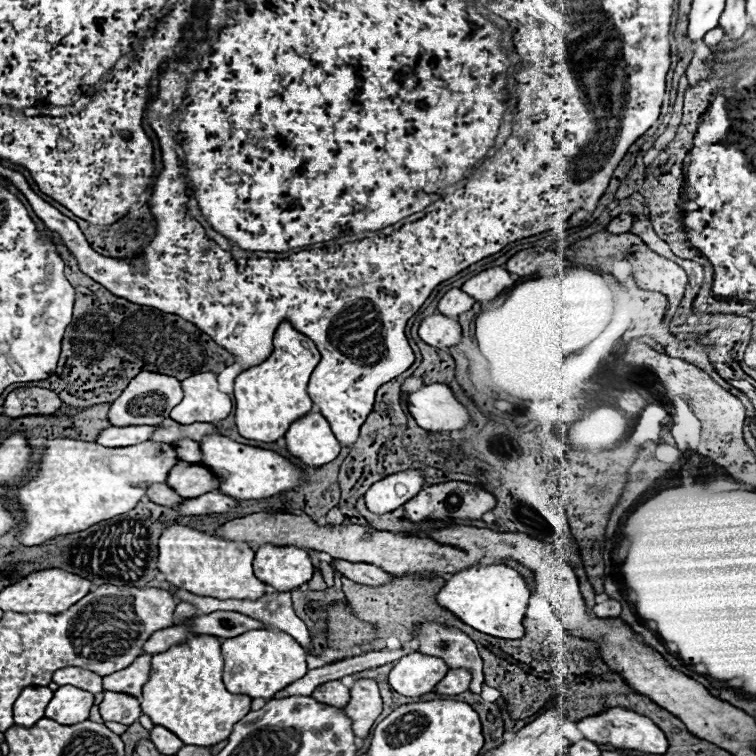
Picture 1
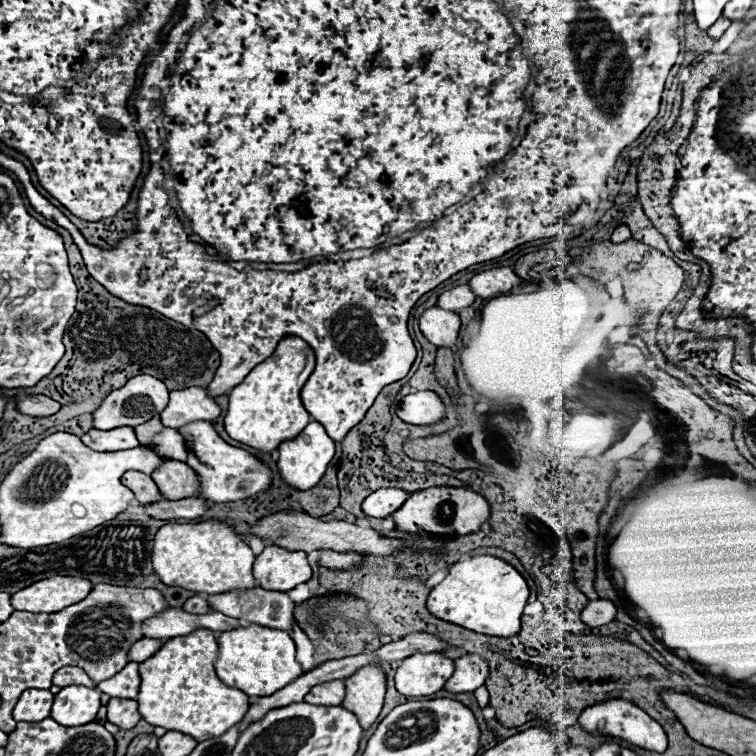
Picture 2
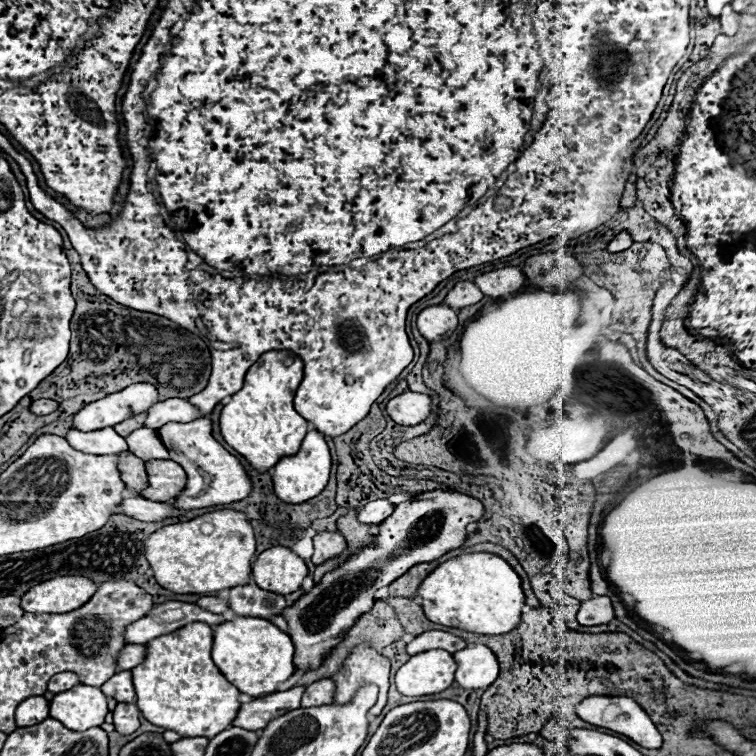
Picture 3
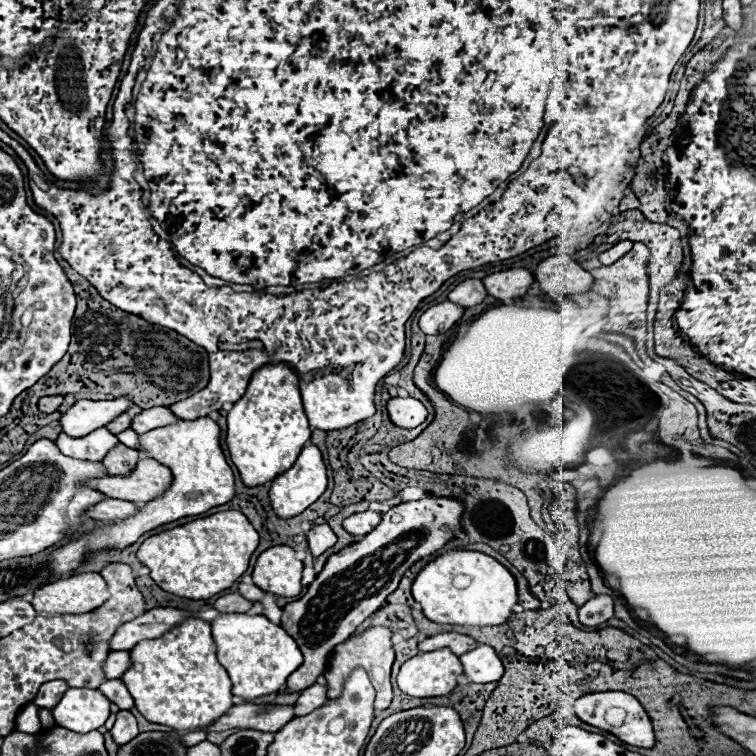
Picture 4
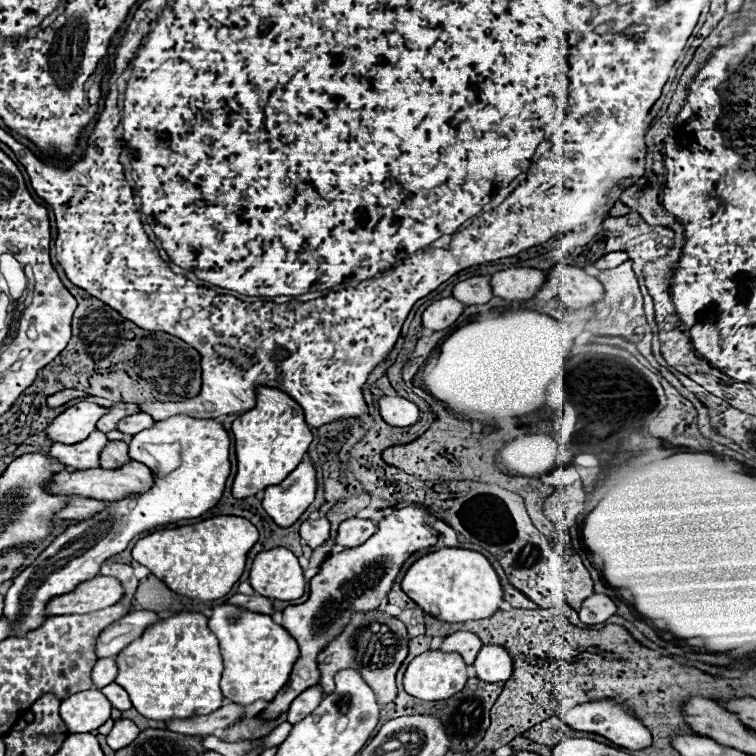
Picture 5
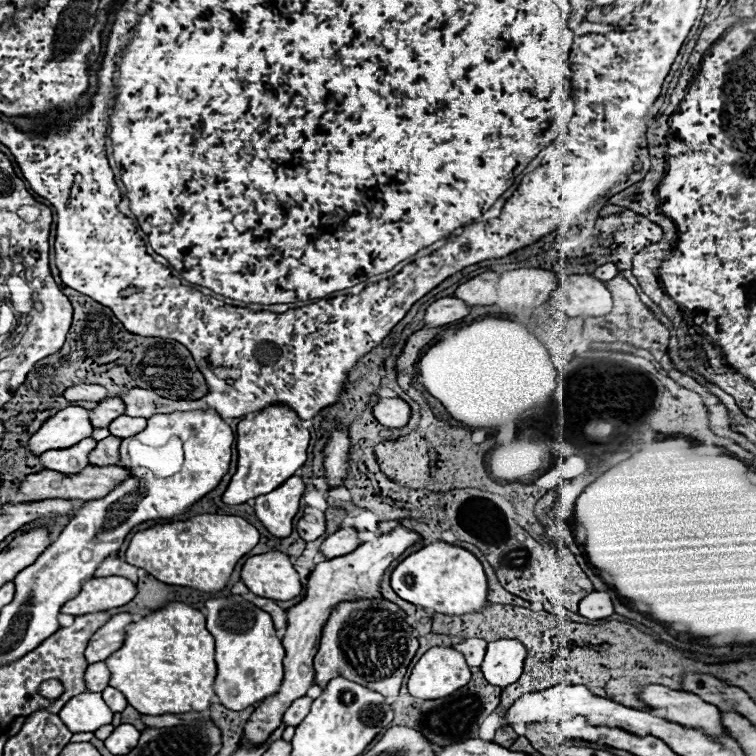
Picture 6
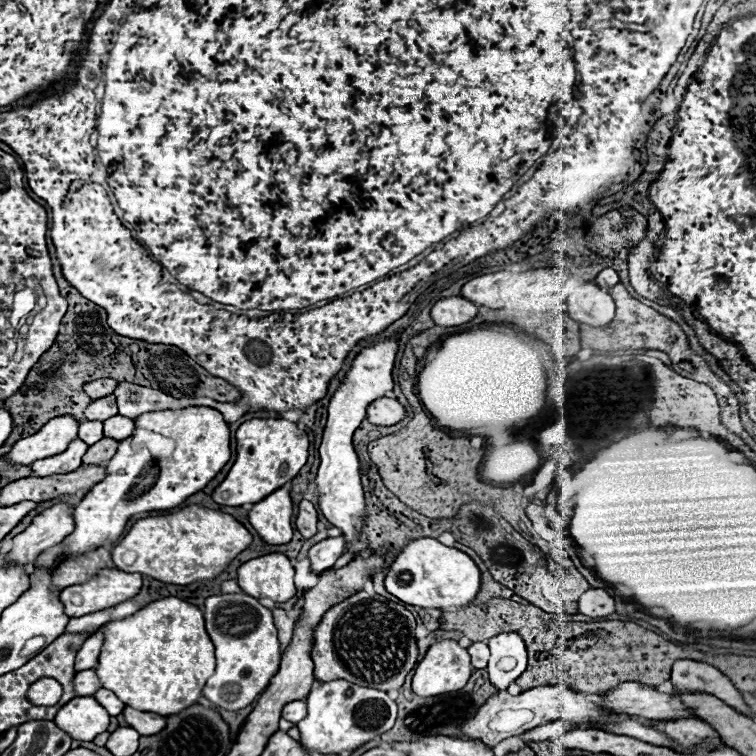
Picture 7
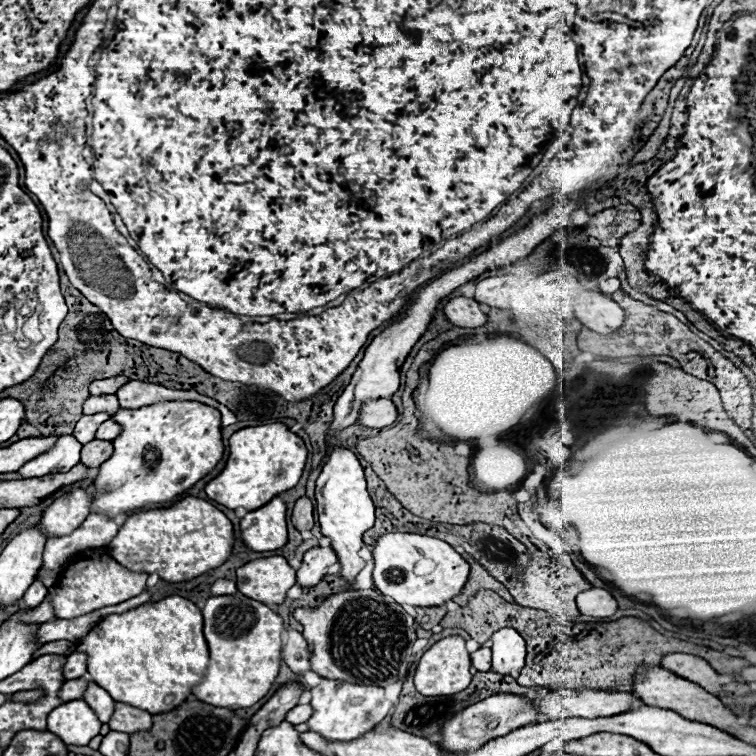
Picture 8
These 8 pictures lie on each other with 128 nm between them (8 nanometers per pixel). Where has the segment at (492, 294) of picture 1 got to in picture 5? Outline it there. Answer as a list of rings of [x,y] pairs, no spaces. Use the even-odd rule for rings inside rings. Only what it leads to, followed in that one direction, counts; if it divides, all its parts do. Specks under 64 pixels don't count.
[[[510,268],[492,274],[492,292],[494,296],[514,302],[514,300],[530,300],[546,282],[546,274],[542,270],[532,268]]]

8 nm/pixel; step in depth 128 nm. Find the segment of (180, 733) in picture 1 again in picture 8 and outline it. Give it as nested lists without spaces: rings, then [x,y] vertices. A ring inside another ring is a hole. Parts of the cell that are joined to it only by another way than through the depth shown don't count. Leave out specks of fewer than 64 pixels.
[[[168,596],[160,602],[146,602],[144,606],[136,606],[132,610],[126,610],[124,614],[108,614],[102,618],[102,622],[98,622],[90,632],[88,636],[84,636],[84,640],[80,640],[76,644],[76,652],[84,652],[88,654],[88,676],[92,682],[96,682],[98,686],[102,686],[106,692],[112,694],[112,698],[116,702],[124,702],[124,704],[130,704],[130,706],[136,706],[140,710],[148,710],[150,714],[156,714],[160,710],[174,710],[178,704],[182,704],[190,694],[192,694],[192,684],[196,686],[198,682],[202,682],[202,676],[206,674],[206,666],[208,666],[208,646],[206,646],[206,640],[204,640],[204,634],[202,634],[202,612],[186,598],[182,596]]]

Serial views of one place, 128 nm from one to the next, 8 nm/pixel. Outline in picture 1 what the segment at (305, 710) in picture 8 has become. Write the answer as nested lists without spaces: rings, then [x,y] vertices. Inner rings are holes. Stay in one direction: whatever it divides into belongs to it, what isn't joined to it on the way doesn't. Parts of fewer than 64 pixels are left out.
[[[340,680],[326,682],[326,684],[320,684],[312,692],[312,698],[316,698],[322,704],[330,704],[330,706],[336,706],[336,708],[344,708],[348,704],[348,700],[350,700],[350,690]]]

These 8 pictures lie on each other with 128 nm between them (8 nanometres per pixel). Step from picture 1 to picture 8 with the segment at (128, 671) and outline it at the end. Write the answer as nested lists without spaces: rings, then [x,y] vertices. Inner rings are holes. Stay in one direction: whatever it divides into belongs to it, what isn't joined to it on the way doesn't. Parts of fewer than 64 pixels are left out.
[[[88,682],[88,688],[84,692],[84,702],[88,702],[88,706],[96,712],[96,716],[102,724],[106,724],[110,720],[110,716],[114,712],[114,700],[110,698],[110,694],[104,688],[96,686],[94,682]]]

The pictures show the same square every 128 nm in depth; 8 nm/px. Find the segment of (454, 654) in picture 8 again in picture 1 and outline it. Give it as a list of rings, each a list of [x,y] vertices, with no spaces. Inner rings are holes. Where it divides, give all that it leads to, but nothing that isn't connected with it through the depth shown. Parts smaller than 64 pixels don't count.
[[[420,652],[400,658],[390,670],[390,686],[402,696],[424,696],[434,692],[436,684],[448,674],[444,660]]]

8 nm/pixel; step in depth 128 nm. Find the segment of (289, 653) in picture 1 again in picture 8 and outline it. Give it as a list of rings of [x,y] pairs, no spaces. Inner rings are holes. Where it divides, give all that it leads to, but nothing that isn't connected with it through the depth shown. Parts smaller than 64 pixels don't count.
[[[236,592],[208,598],[204,610],[204,636],[210,650],[210,664],[204,680],[192,688],[196,700],[218,708],[248,708],[268,694],[280,674],[284,620],[266,604]]]

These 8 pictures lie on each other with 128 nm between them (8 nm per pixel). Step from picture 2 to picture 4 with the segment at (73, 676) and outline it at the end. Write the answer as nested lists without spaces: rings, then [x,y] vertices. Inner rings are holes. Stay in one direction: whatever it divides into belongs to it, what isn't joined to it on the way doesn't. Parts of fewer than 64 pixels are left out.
[[[64,680],[46,682],[44,686],[40,686],[40,692],[38,692],[38,696],[34,698],[34,704],[36,704],[38,708],[48,708],[48,710],[52,710],[52,708],[60,702],[64,690],[68,690],[68,684],[66,684]]]

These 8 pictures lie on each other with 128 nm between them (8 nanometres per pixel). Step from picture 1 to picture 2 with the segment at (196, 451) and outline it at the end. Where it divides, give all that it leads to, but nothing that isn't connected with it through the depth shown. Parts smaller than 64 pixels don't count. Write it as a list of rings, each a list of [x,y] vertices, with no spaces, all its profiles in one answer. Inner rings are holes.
[[[166,428],[162,434],[158,432],[152,442],[150,442],[150,448],[160,454],[162,458],[174,458],[174,460],[186,460],[188,456],[188,446],[186,446],[186,440],[176,432],[176,430],[170,430]]]

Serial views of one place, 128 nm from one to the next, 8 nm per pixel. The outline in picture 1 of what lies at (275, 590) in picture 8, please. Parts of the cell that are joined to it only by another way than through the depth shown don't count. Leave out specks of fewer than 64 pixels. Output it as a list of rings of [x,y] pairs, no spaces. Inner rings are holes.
[[[264,544],[256,550],[254,574],[278,592],[290,592],[312,578],[314,566],[304,548]]]

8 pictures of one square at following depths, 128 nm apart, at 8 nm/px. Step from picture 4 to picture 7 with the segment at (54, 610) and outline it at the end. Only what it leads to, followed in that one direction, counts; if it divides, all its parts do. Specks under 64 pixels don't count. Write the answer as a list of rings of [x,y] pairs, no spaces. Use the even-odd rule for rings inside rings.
[[[100,570],[84,584],[68,586],[60,592],[60,602],[70,618],[80,618],[98,610],[112,608],[124,600],[134,598],[142,588],[138,572],[128,574],[122,570]]]

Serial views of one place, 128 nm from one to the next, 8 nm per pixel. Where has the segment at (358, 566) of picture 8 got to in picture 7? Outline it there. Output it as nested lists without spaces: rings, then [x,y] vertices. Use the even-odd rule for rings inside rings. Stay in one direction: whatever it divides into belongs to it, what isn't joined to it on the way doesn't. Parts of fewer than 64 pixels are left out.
[[[396,332],[392,338],[380,340],[368,348],[364,348],[352,362],[344,384],[334,392],[328,404],[328,424],[324,428],[324,438],[320,444],[320,468],[316,474],[316,486],[318,486],[318,506],[324,518],[342,530],[346,548],[350,548],[352,540],[358,534],[356,528],[356,518],[366,518],[366,500],[364,500],[364,490],[360,482],[360,460],[358,454],[352,446],[352,434],[360,426],[360,422],[366,416],[366,406],[370,406],[376,398],[384,398],[392,386],[392,368],[394,360],[400,348],[400,332]]]

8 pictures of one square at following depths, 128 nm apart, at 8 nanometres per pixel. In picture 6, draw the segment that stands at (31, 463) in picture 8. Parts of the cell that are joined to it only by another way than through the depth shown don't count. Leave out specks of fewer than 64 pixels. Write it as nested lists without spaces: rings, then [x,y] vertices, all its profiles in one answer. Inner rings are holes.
[[[84,438],[78,444],[64,448],[64,450],[48,450],[40,454],[40,462],[46,470],[54,470],[60,474],[78,474],[88,466],[88,454],[92,452],[92,446],[96,446],[96,440]]]

